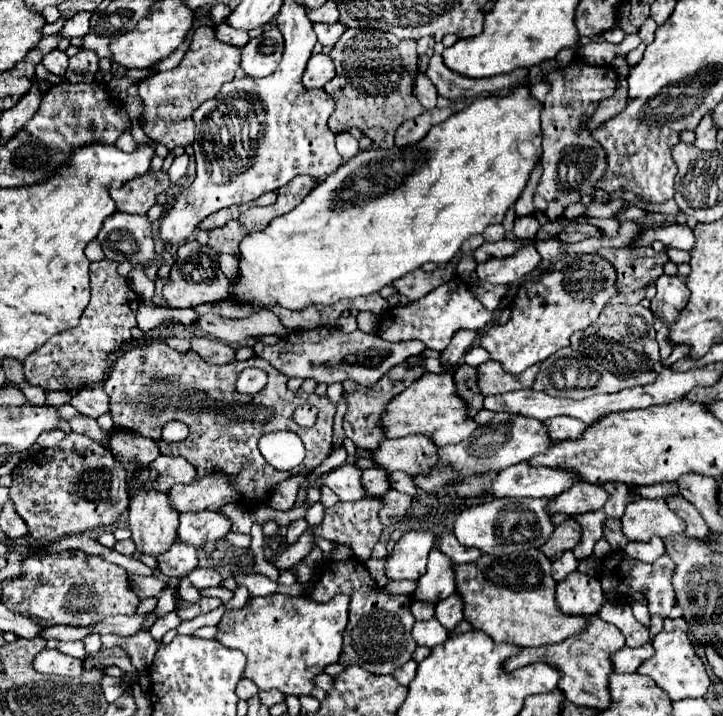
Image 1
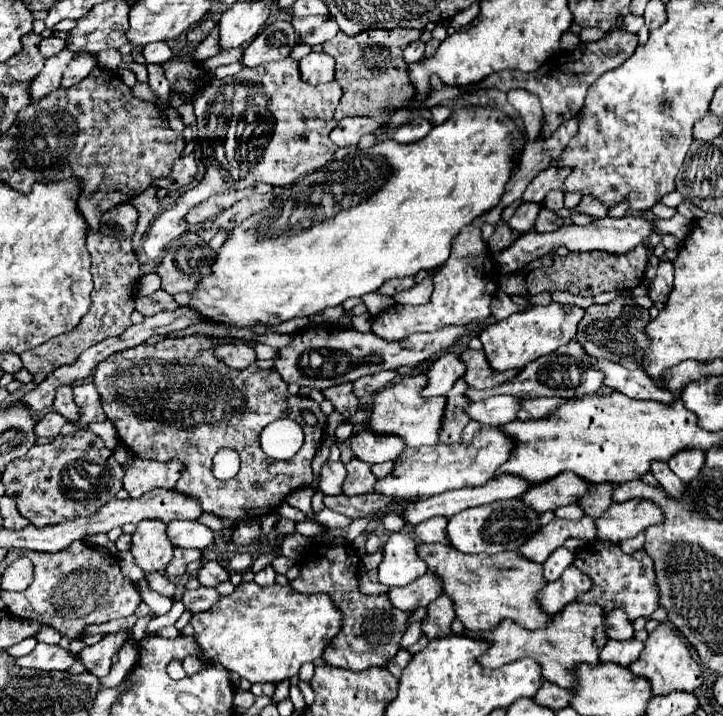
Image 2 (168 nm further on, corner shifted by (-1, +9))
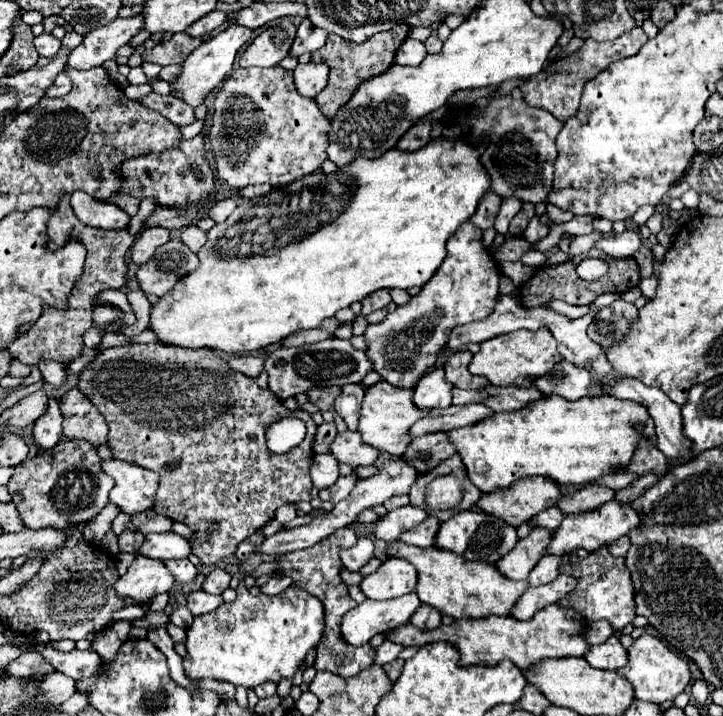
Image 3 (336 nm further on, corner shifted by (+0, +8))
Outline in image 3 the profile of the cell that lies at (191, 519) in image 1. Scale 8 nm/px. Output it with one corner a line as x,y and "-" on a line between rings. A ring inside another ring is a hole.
168,530
168,532
148,534
140,552
144,556
154,556
154,558
160,558
160,560
188,558
192,554
192,544
190,544
190,540
182,538
180,534

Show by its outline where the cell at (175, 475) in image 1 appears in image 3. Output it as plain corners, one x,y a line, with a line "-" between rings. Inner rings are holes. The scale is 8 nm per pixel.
104,460
104,472
116,480
110,502
120,506
122,512
138,514
154,506
154,494
160,482
156,472
120,460

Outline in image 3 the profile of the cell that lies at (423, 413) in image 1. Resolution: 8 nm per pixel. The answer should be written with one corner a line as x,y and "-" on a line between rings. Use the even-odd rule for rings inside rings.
386,380
366,388
366,396
360,408
360,426
358,426
362,440
392,456
402,456
412,444
410,426
428,414
428,408
418,408
412,402
412,396
414,396
412,388
398,388
398,386
388,384

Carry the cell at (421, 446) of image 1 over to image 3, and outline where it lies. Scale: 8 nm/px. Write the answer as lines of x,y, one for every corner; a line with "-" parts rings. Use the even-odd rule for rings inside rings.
346,430
342,434
338,434
330,446
330,452
334,454
334,458
338,462
344,462
352,468
358,468
358,466
370,466
378,460
380,456
380,450
364,444
360,432
352,432
352,430

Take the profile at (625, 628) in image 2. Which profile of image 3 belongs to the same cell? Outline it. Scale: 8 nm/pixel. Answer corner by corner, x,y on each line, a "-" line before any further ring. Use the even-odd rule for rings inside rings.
596,620
596,622
586,626
588,644
602,644
614,634
616,634
616,630
612,628
612,624
608,624
608,620

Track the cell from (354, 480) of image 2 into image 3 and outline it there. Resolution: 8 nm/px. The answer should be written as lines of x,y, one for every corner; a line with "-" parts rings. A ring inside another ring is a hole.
356,474
340,476
340,478
336,480
336,484
334,484
334,486
330,486
328,490
320,490
320,498
322,498
322,500
330,500
332,504
336,504
336,502
344,500
344,498
350,494
350,490
354,488
356,480
358,480
358,476
356,476

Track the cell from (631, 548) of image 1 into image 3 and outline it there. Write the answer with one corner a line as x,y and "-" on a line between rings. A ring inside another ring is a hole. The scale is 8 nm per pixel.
622,536
622,538
616,540
614,544
610,544
608,550
610,550
612,556
626,556
628,550
630,550
630,538
628,538
628,536

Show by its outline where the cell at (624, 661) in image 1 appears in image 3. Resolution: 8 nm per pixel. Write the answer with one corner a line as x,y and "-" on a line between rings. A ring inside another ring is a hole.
610,636
604,644
592,646
592,652
584,656
590,666
602,668
602,670
618,670
620,666
628,664
628,650
620,644
618,636

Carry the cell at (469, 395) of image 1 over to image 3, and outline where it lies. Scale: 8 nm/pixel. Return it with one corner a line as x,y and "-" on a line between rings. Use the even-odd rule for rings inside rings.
430,432
426,436
416,438
404,456
408,456
408,460
416,464
416,468
428,472
452,454
456,454
456,448
448,440
448,432

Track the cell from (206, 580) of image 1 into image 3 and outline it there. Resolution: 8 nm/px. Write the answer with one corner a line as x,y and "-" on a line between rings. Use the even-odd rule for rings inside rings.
216,566
216,568
206,576
206,580
204,580
204,584
202,584
202,590
208,592
208,594
222,594
228,586
230,586
230,574
228,574
226,570
222,570
222,568

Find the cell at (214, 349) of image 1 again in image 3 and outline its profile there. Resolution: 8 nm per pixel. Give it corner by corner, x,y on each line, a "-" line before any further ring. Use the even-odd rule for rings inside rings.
244,354
244,356
232,356
232,358
228,360
228,366
232,366
232,368
234,368
236,372
240,372
240,374
258,378
260,370
264,368
264,360
258,358
258,356
252,356
252,354

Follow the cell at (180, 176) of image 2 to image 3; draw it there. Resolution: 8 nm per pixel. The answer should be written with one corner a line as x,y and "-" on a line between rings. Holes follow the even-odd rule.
198,134
192,140
182,140
180,148
172,152
162,152
162,154
152,154
152,156
142,156
140,160
130,160
120,168
124,172
124,188
120,190
122,194
130,194
136,198
146,198
152,196
160,206
186,206
192,202
204,200
212,190
214,190
214,174
204,160
204,138
-
192,166
196,166
202,174
202,178
192,172

